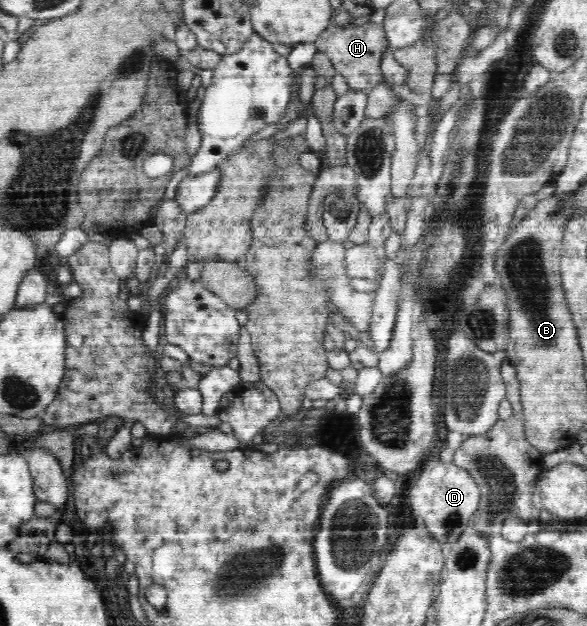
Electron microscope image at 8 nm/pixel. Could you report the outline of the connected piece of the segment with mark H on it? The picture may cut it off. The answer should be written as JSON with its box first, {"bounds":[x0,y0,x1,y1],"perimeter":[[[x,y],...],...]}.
{"bounds":[314,21,390,94],"perimeter":[[[369,21],[357,27],[348,25],[336,27],[330,22],[328,28],[320,34],[314,44],[319,51],[325,52],[336,72],[344,77],[350,89],[361,90],[368,94],[379,84],[383,76],[380,64],[381,54],[386,47],[390,47],[389,42],[382,24]]]}

